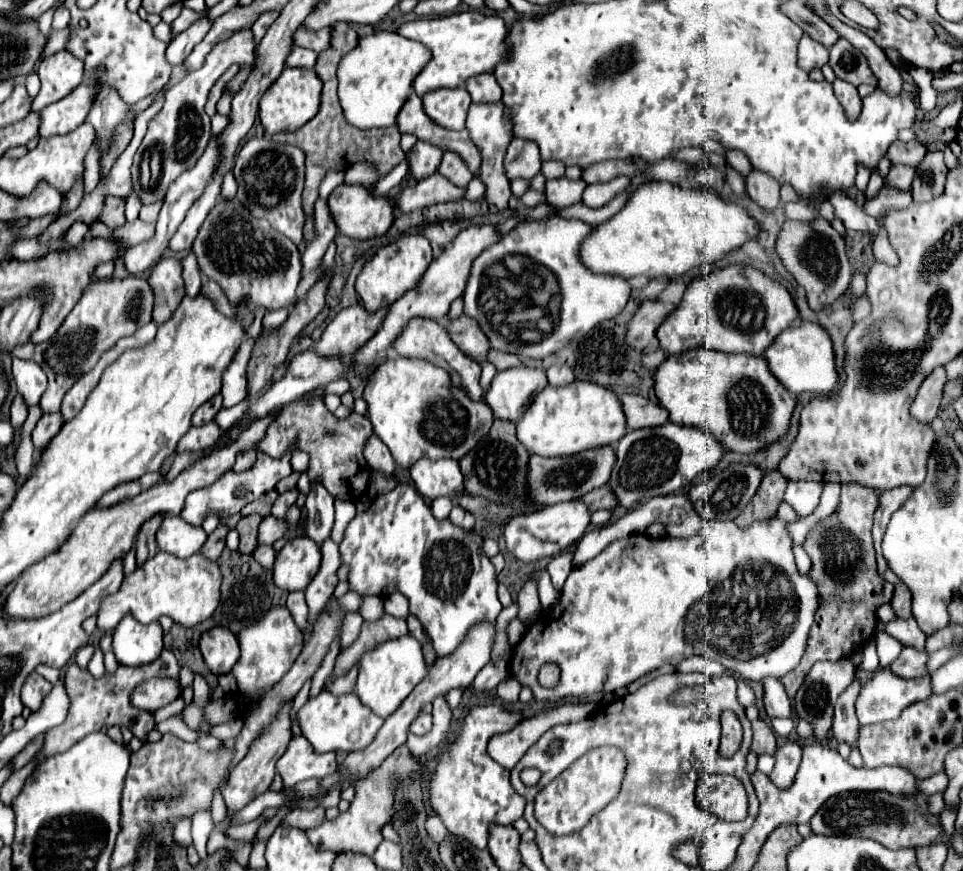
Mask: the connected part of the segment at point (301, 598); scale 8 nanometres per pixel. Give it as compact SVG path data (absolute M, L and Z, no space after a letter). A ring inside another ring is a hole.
M291 592L287 598L287 608L291 610L295 624L305 632L313 634L313 624L309 622L309 608L305 602L305 592Z

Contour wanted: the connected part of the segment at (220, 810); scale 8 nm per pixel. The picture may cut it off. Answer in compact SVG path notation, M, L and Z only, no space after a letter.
M217 794L217 798L213 798L213 806L211 806L211 818L213 818L213 826L219 826L227 816L225 810L225 802L221 798L221 794Z

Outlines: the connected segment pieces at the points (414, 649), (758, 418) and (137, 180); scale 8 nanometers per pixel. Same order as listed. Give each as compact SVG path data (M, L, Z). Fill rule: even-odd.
M411 634L383 642L381 646L377 646L377 650L365 654L359 660L359 666L361 674L357 678L355 694L361 698L365 706L369 706L381 718L391 716L401 706L401 702L411 694L411 690L427 676L429 670L423 658L423 648Z
M705 348L689 350L679 356L667 356L667 360L655 370L655 394L669 410L669 420L681 426L695 426L707 434L713 434L727 450L741 454L755 454L775 442L779 442L791 426L791 416L795 410L795 398L781 386L781 382L771 374L767 360L753 354L721 354Z
M241 30L233 34L229 40L217 44L205 58L205 64L191 72L183 82L175 84L167 94L165 94L165 104L163 108L151 118L147 126L147 134L143 142L139 144L131 174L133 174L133 190L139 192L139 198L143 204L155 202L165 196L169 184L185 170L193 168L195 162L201 158L205 152L209 140L211 140L211 124L209 116L205 114L205 102L209 88L215 84L215 80L233 64L245 62L249 54L253 54L255 44L253 44L253 34L251 30Z

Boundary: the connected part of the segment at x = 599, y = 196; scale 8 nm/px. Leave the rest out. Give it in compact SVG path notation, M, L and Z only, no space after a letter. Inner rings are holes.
M617 176L609 182L599 182L599 184L589 184L583 192L583 204L589 208L601 208L605 206L611 198L615 198L615 194L621 194L627 186L629 186L629 178L627 176Z

